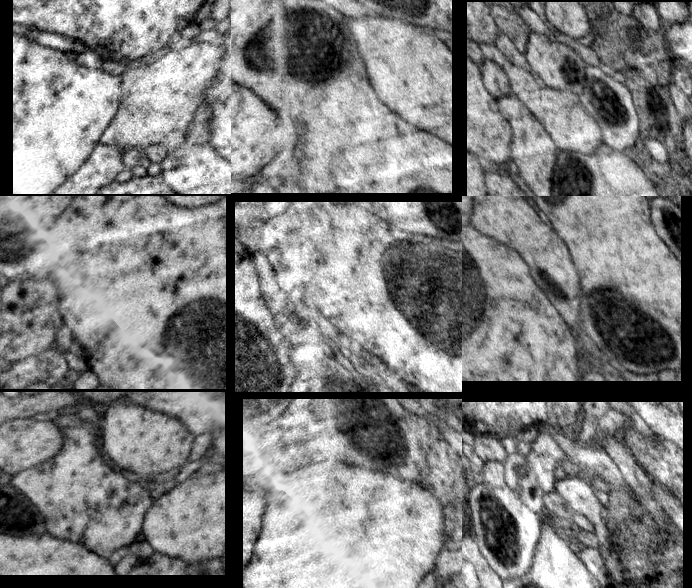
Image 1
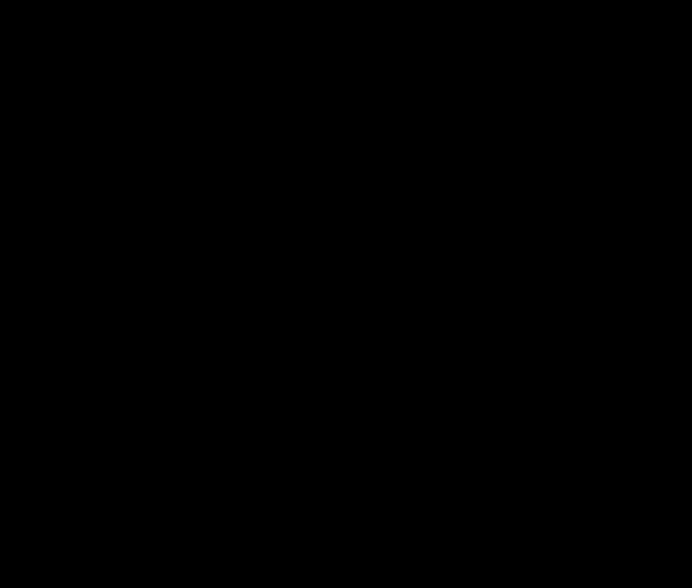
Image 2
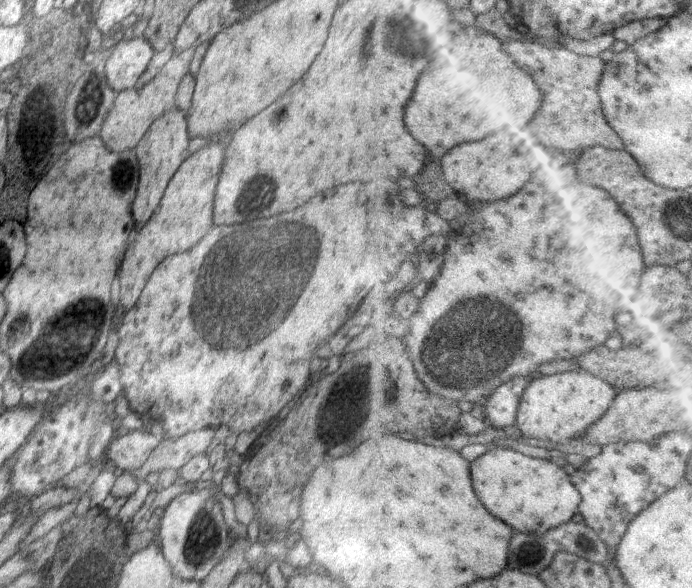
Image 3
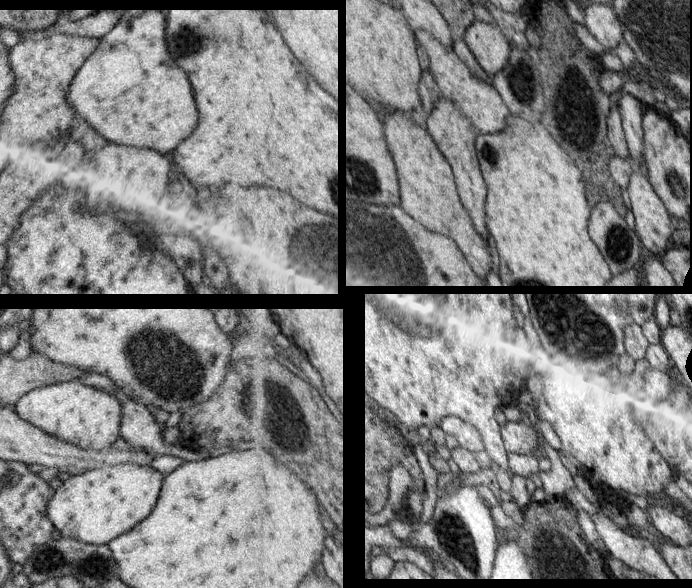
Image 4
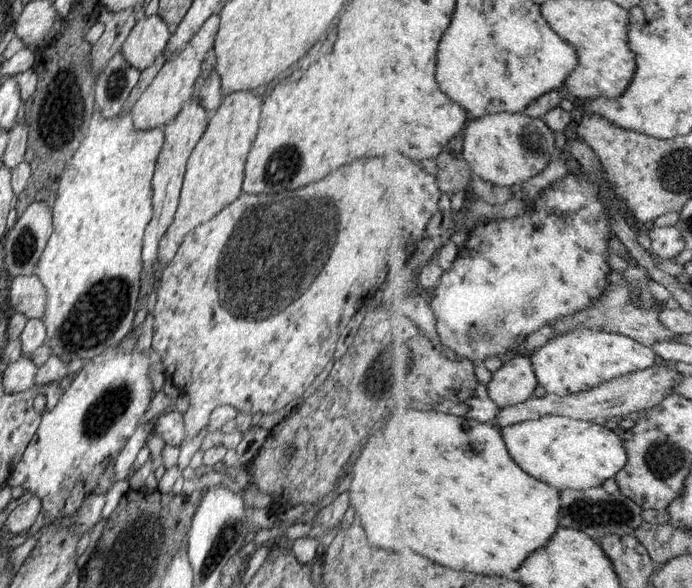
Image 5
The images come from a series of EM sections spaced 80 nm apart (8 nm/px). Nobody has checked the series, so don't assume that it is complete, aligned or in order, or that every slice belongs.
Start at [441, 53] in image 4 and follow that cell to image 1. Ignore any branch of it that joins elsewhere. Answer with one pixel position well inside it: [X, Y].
[572, 127]

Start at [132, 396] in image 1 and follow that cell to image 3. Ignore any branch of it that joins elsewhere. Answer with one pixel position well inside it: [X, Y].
[501, 409]

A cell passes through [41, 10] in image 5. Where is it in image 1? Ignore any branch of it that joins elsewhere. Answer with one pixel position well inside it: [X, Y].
[690, 41]

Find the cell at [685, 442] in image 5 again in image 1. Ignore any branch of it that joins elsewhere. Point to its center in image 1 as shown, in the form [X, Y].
[83, 499]

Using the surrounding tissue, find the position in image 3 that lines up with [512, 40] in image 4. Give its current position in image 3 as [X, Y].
[107, 58]

